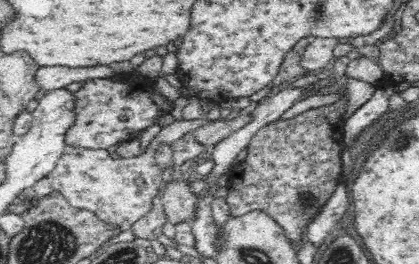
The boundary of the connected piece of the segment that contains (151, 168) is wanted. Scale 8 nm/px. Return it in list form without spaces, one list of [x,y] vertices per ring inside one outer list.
[[[179,118],[174,123],[157,128],[154,140],[145,144],[137,157],[111,158],[104,149],[86,149],[78,147],[65,147],[64,152],[57,160],[52,172],[47,174],[51,187],[61,192],[70,205],[94,212],[110,225],[116,225],[120,231],[125,231],[143,218],[152,207],[154,196],[163,188],[163,169],[154,161],[154,150],[160,144],[169,144],[178,140],[183,134],[192,133],[200,128],[204,118],[186,120]]]

